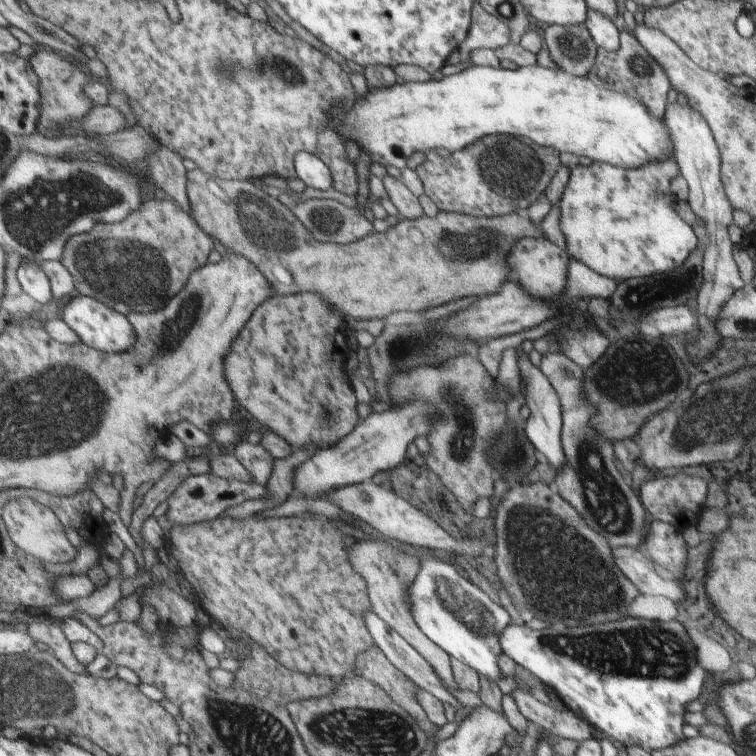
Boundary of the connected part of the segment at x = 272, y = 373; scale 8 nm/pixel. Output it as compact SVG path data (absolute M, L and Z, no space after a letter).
M318 294L272 298L268 304L258 308L256 318L252 318L248 330L240 336L240 342L236 342L236 350L232 350L232 358L227 362L227 377L237 400L251 413L250 418L256 418L294 444L316 444L318 448L342 440L358 424L358 402L342 372L343 362L336 357L337 347L330 343L320 344L320 318L336 316L328 314L328 304L320 304Z

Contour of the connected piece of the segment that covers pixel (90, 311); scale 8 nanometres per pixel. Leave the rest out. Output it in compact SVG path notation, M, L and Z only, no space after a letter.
M80 294L71 299L63 310L63 319L78 334L82 342L95 349L102 350L110 355L122 355L124 353L132 353L132 348L137 346L139 342L139 332L136 330L135 324L131 321L129 315L117 311L113 307L109 307L108 303L101 301L100 298L92 298L91 296Z

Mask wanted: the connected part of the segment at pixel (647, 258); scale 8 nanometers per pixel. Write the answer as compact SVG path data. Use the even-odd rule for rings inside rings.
M675 157L636 167L619 167L605 162L570 168L570 180L564 187L559 208L559 225L566 239L567 253L599 275L618 283L638 277L652 277L680 269L692 258L692 252L704 250L700 230L679 214L680 194L676 194L676 176L681 168Z

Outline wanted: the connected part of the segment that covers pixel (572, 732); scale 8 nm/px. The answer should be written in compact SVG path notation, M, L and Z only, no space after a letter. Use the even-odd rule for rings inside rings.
M516 688L510 694L518 706L518 710L534 723L542 726L546 731L554 733L563 739L577 743L591 738L589 722L578 713L557 710L550 705L539 702L529 692Z

